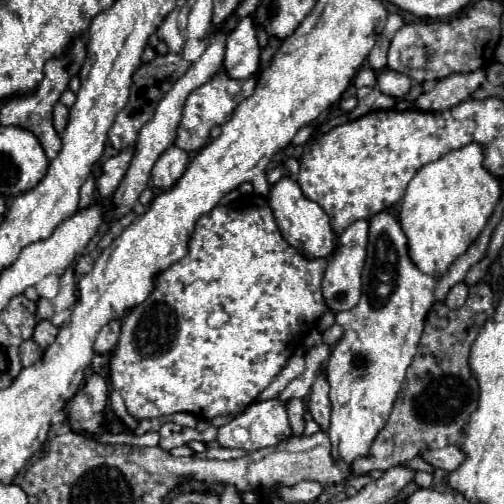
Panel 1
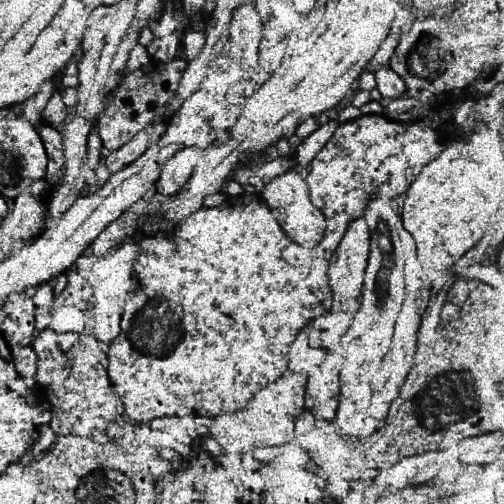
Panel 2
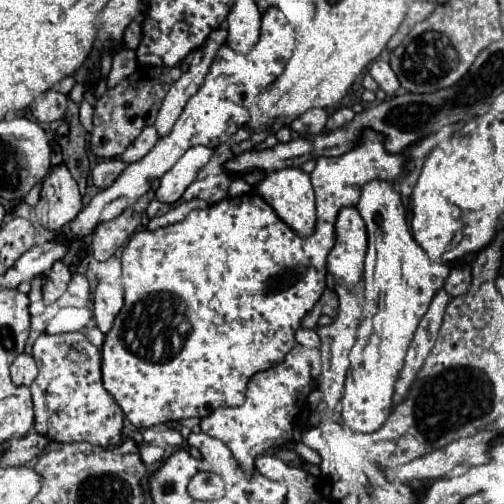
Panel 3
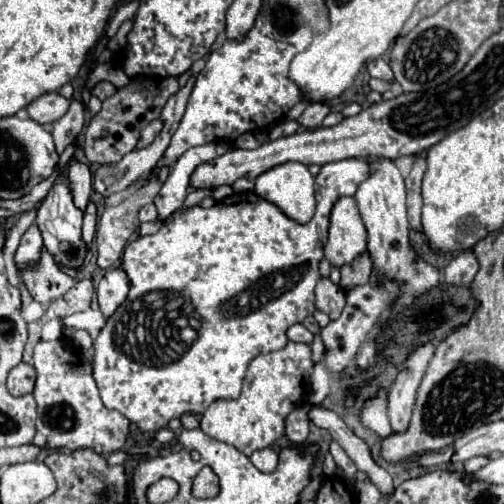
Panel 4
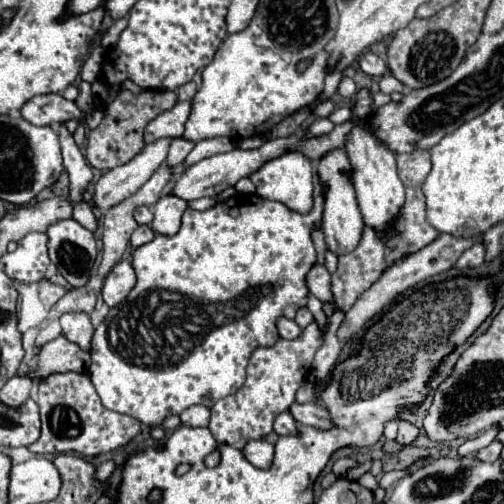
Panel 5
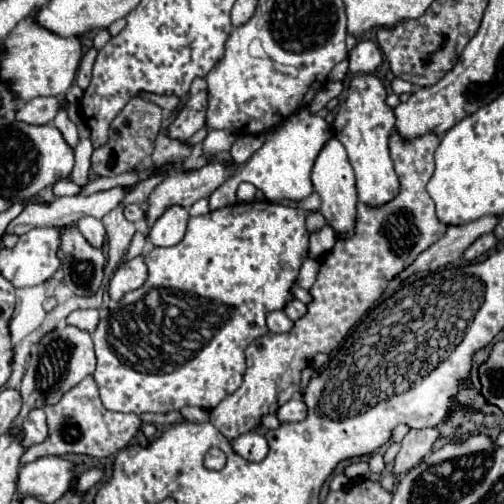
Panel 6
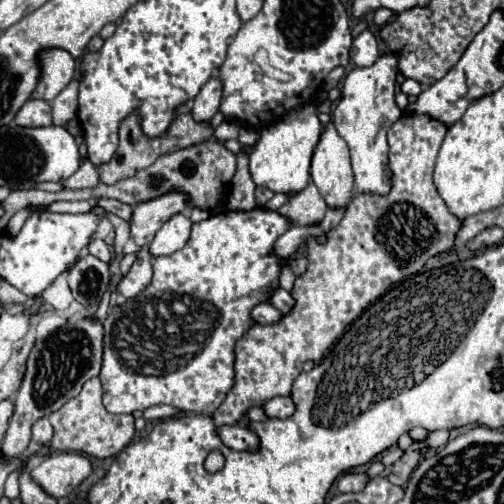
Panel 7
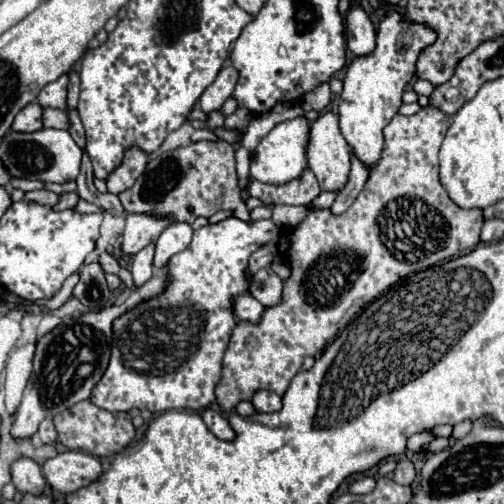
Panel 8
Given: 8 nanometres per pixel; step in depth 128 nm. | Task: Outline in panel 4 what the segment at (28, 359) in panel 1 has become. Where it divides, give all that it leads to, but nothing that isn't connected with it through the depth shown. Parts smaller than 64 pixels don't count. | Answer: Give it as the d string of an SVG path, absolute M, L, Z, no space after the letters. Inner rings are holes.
M20 362L16 368L10 370L6 386L12 396L24 396L24 394L32 392L34 380L36 380L36 370L30 364Z

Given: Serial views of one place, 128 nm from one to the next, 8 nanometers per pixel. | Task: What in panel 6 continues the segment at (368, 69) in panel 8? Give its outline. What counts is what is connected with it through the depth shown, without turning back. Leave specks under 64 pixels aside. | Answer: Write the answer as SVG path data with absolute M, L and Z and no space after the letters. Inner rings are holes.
M356 74L350 80L348 96L332 124L334 136L344 144L350 164L354 166L358 200L370 206L386 204L398 194L398 176L388 154L388 138L394 130L396 116L394 110L386 104L386 96L388 92L382 84L382 78L378 78L376 74Z

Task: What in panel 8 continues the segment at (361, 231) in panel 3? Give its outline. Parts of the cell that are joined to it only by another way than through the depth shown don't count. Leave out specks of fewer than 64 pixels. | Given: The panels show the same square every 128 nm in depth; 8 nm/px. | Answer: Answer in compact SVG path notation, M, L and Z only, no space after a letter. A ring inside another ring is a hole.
M324 112L310 124L306 158L322 190L340 190L350 172L350 144L340 132L338 116Z

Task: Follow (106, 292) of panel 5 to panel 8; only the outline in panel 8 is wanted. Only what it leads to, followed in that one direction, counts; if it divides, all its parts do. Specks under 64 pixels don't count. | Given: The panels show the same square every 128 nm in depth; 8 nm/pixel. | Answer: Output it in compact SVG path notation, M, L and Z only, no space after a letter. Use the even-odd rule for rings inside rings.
M148 244L146 250L140 252L140 256L132 258L132 276L136 286L142 286L144 282L148 282L154 274L154 266L152 266L152 258L154 258L154 244Z

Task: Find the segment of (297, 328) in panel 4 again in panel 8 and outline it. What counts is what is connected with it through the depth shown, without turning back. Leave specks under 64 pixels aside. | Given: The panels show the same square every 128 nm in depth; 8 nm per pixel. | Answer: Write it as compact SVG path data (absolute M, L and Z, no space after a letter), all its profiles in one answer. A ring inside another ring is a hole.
M248 292L234 298L234 316L238 320L258 322L262 316L262 310L264 310L264 306L256 298L252 298Z

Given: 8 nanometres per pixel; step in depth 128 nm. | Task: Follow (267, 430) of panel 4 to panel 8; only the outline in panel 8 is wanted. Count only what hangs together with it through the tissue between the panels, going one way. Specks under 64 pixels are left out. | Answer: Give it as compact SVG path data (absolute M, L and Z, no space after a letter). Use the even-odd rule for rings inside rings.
M434 106L420 108L414 116L396 114L384 128L384 150L376 164L372 164L366 186L344 214L332 214L330 208L314 208L314 198L322 192L320 184L310 168L306 168L296 180L288 184L264 184L254 180L250 196L262 200L262 204L286 204L310 208L310 214L290 232L286 232L288 250L284 254L290 264L290 276L284 280L282 302L268 306L260 322L238 322L232 330L230 344L222 360L222 378L216 386L216 402L224 412L232 412L240 400L250 400L256 390L270 390L282 396L290 380L298 374L306 356L320 354L326 344L360 312L388 290L398 280L432 268L436 262L448 260L458 252L472 250L480 242L480 230L484 216L480 208L460 208L444 190L438 174L438 152L444 134L450 126L450 116Z

